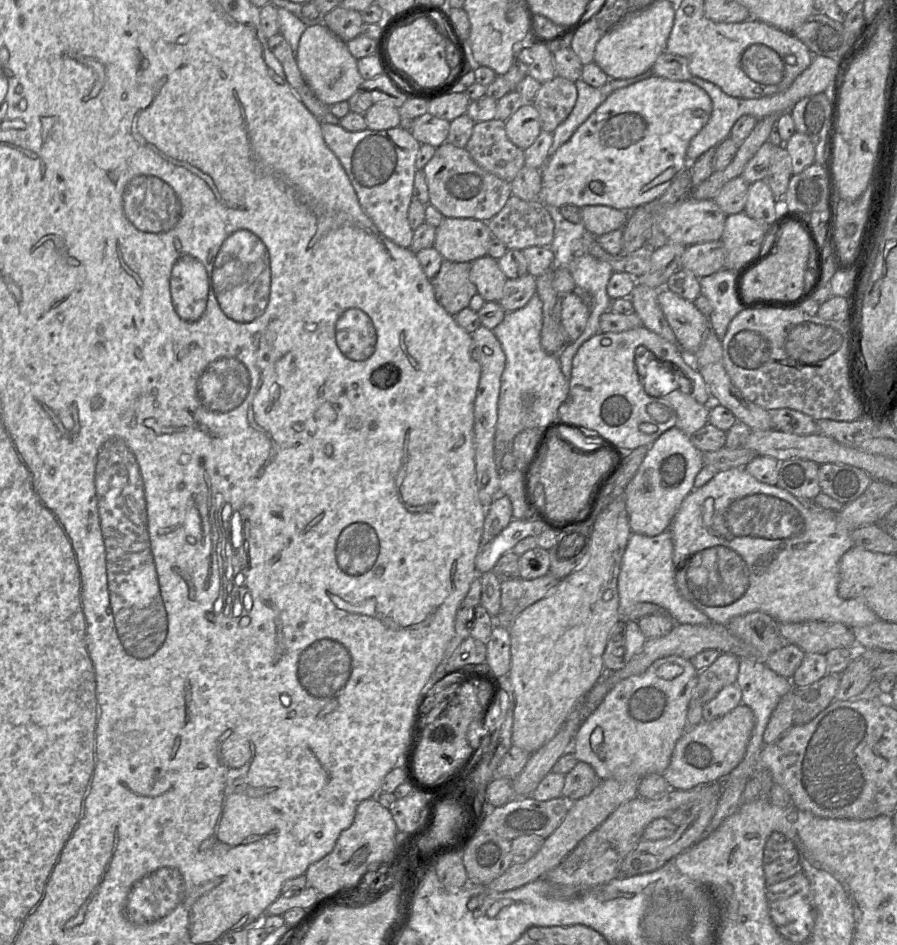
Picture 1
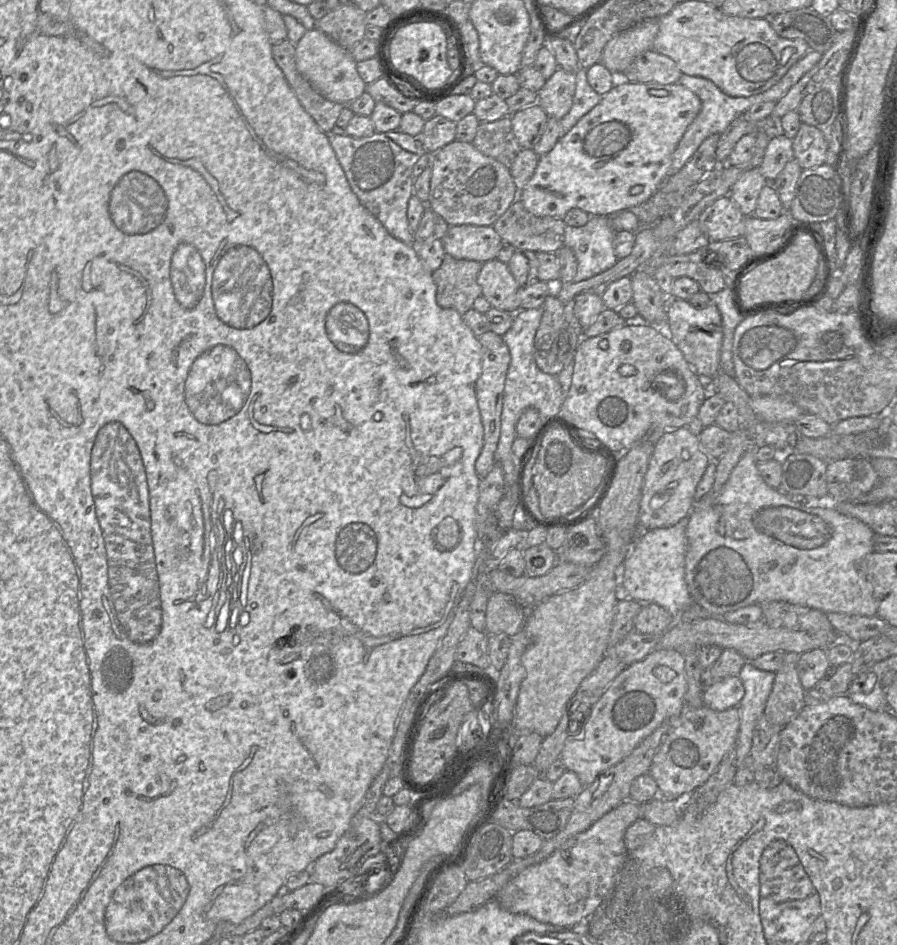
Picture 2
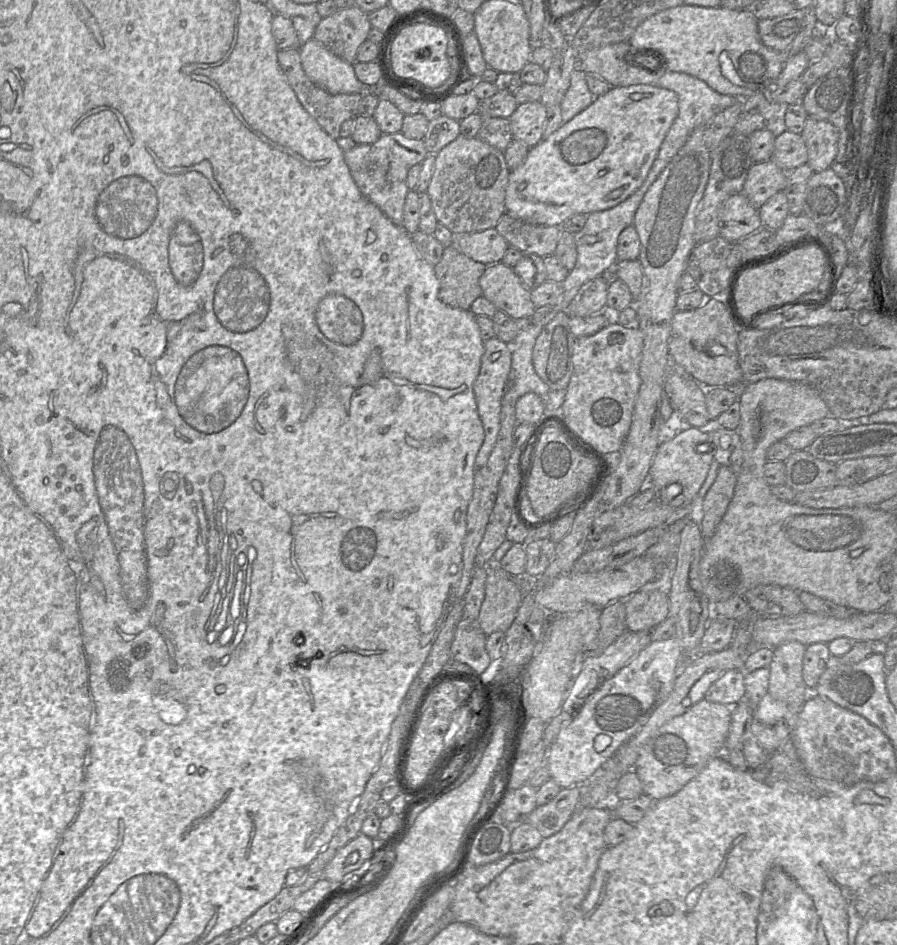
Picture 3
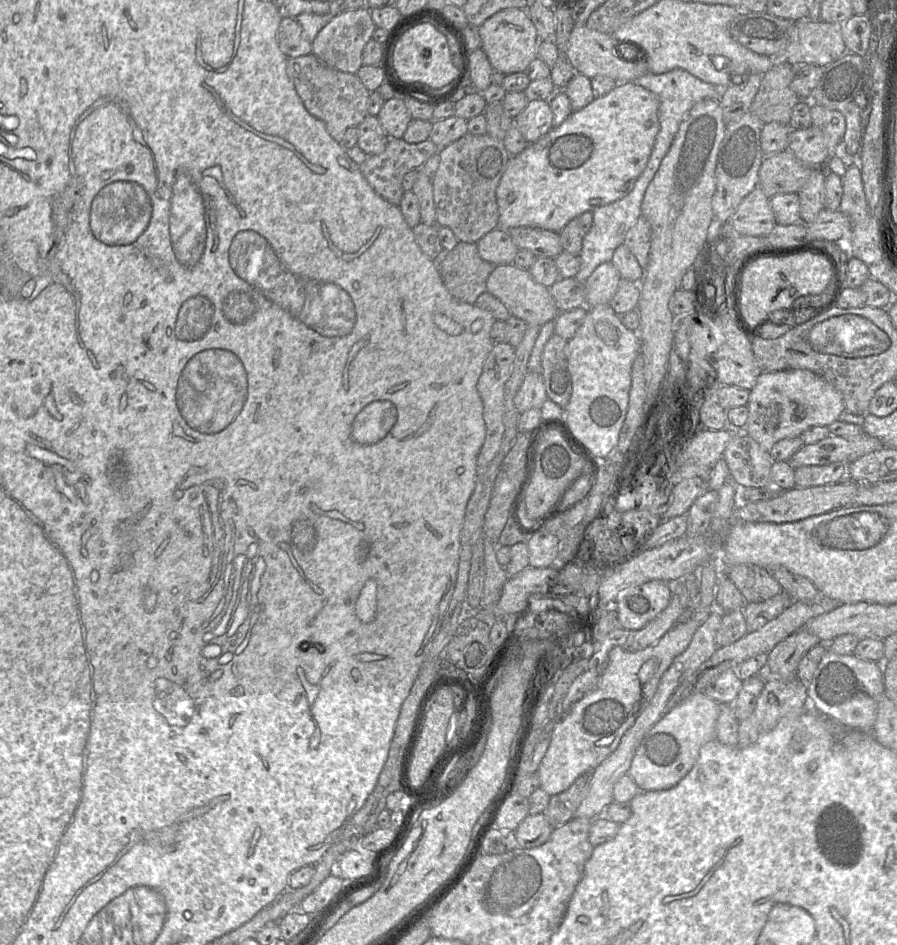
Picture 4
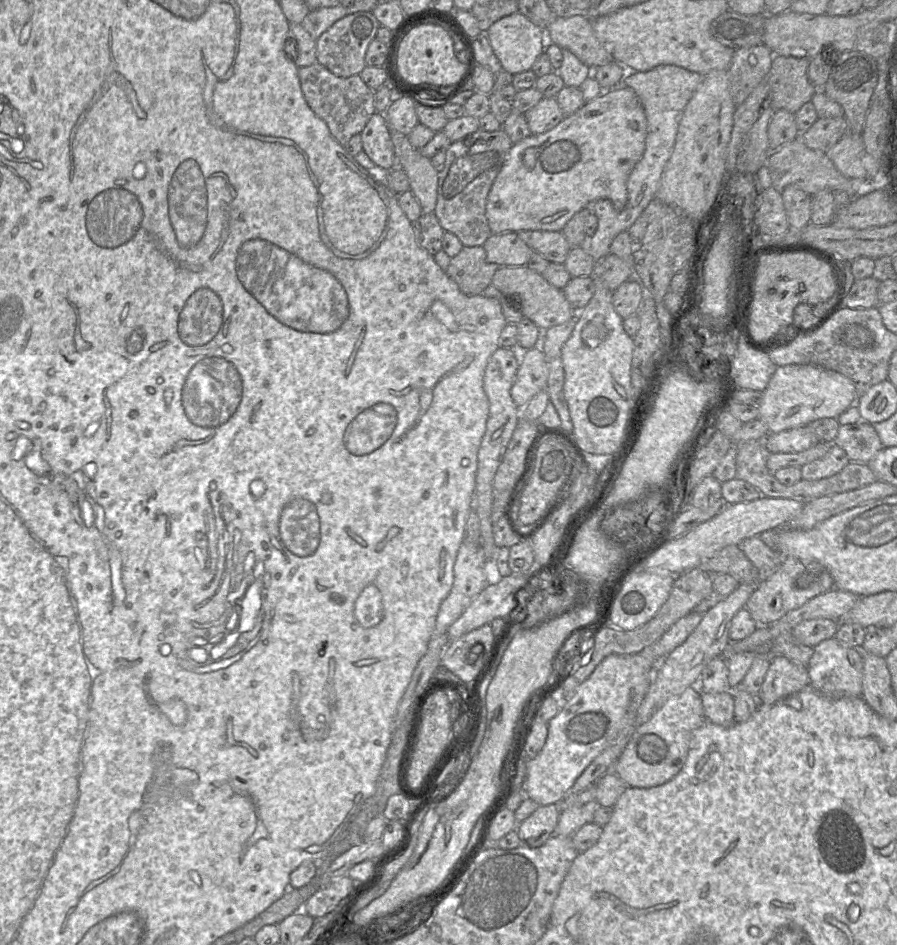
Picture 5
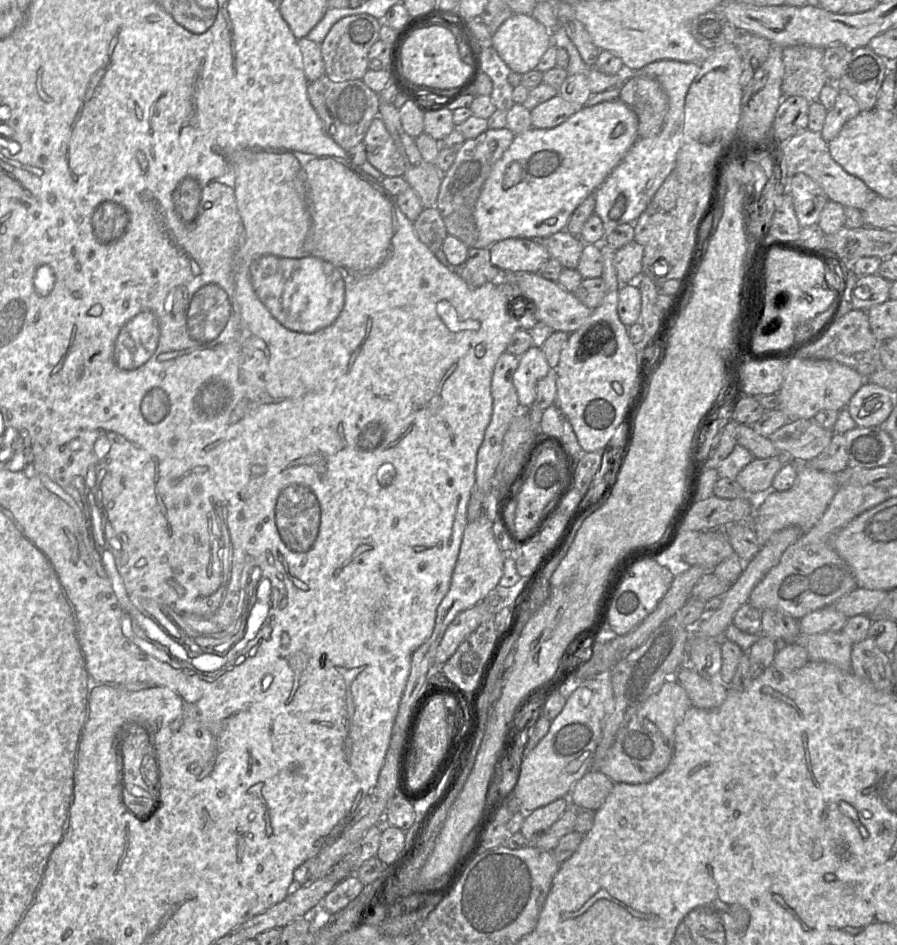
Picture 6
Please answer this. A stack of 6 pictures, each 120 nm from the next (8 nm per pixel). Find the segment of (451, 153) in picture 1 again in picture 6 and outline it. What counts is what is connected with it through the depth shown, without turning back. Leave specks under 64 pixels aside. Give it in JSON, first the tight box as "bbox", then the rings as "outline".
{"bbox":[436,128,515,248],"outline":[[[508,128],[488,129],[477,138],[467,139],[458,150],[450,169],[443,173],[436,208],[445,223],[447,232],[469,248],[476,248],[479,233],[475,220],[475,207],[495,163],[502,157],[515,138]]]}

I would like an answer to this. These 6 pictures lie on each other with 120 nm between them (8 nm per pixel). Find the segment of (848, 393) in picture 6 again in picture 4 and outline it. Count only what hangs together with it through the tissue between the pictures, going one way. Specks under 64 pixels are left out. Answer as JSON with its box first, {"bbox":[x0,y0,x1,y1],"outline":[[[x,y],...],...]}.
{"bbox":[735,369,845,451],"outline":[[[803,369],[762,371],[746,406],[749,415],[745,427],[735,430],[748,434],[766,451],[782,439],[800,437],[810,427],[828,427],[845,411],[842,395],[823,377]]]}

